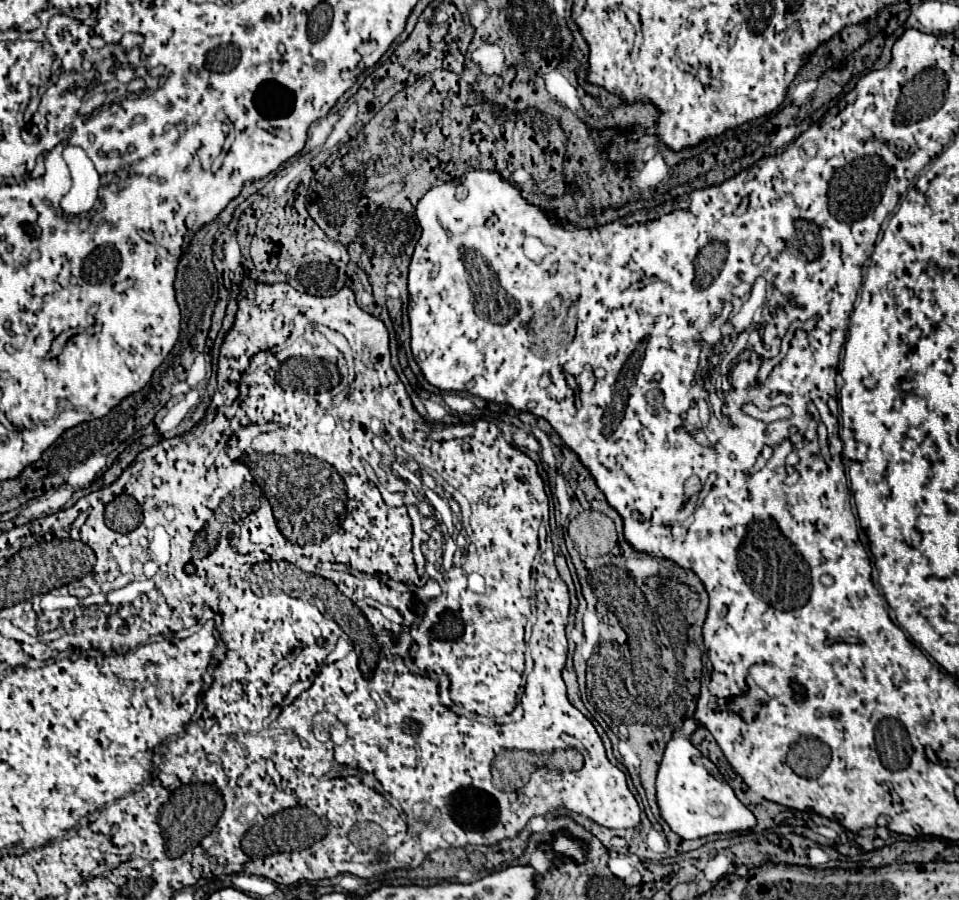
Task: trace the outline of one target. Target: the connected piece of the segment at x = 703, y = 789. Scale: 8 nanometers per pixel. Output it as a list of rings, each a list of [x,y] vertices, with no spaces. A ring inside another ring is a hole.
[[[689,729],[674,731],[667,743],[663,761],[657,773],[657,801],[661,817],[683,839],[701,839],[713,833],[747,831],[755,827],[755,815],[735,797],[729,783],[721,777],[717,767],[699,753],[689,741]]]

